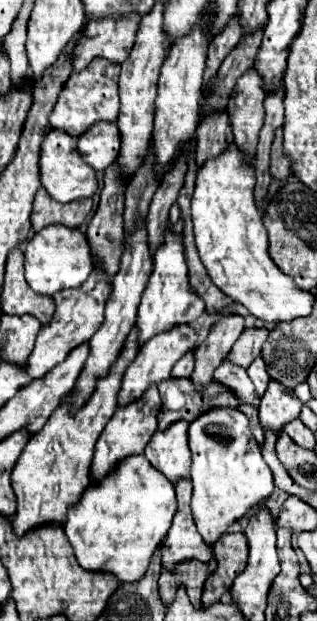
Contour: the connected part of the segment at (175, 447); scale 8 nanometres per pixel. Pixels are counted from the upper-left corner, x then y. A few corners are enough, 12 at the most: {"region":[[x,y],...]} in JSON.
{"region":[[189,422],[155,430],[145,458],[171,482],[189,478]]}

